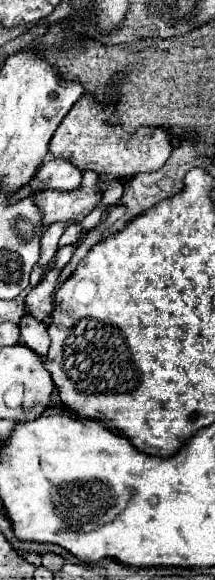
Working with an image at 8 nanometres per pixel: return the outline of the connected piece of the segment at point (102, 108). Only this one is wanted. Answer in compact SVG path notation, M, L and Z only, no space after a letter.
M83 95L57 127L49 143L51 155L71 161L81 173L105 171L113 173L119 179L129 179L141 171L161 169L173 151L169 133L165 133L165 129L141 127L129 135L121 127L107 123L107 117L111 117L111 113L113 109L109 109L109 103L97 103L93 97Z

